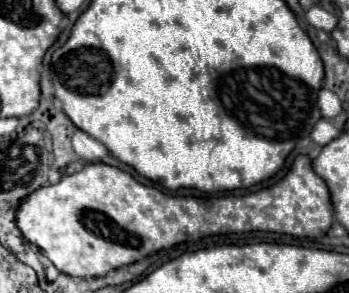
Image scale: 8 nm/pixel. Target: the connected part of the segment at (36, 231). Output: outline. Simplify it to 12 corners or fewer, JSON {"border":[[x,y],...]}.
{"border":[[296,155],[248,195],[174,197],[88,163],[20,201],[56,269],[98,277],[206,235],[318,237],[326,183]]}

